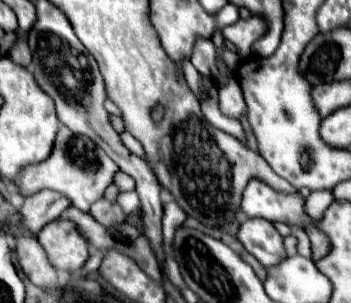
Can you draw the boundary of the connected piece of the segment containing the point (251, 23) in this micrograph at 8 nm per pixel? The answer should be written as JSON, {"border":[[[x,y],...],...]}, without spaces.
{"border":[[[252,16],[250,20],[238,20],[236,24],[226,26],[222,30],[222,36],[236,46],[236,54],[242,60],[250,54],[252,42],[262,36],[262,20],[256,16]]]}

